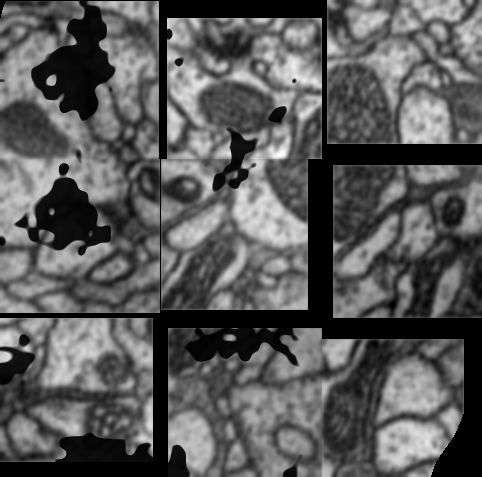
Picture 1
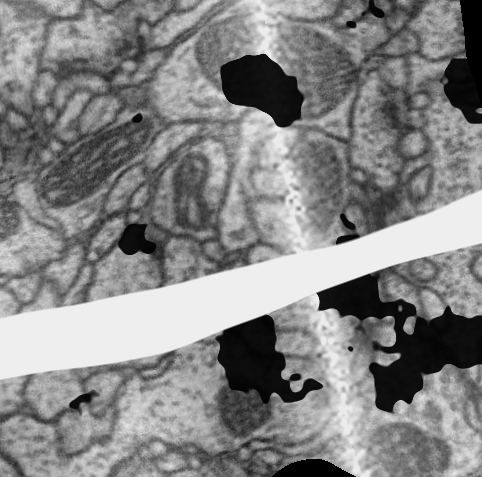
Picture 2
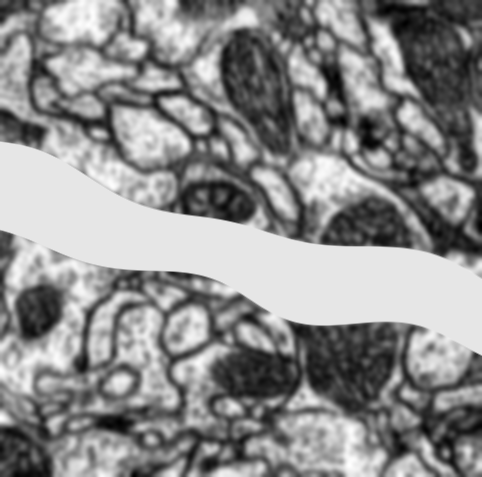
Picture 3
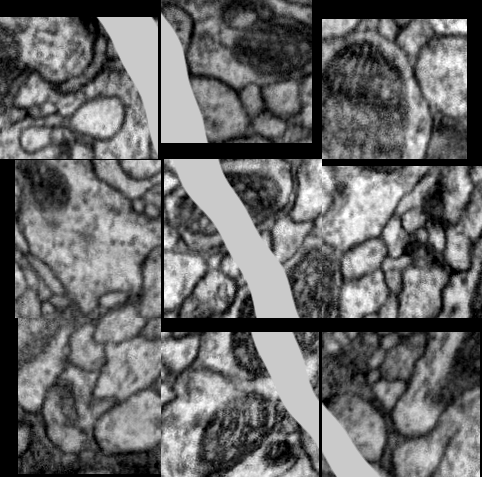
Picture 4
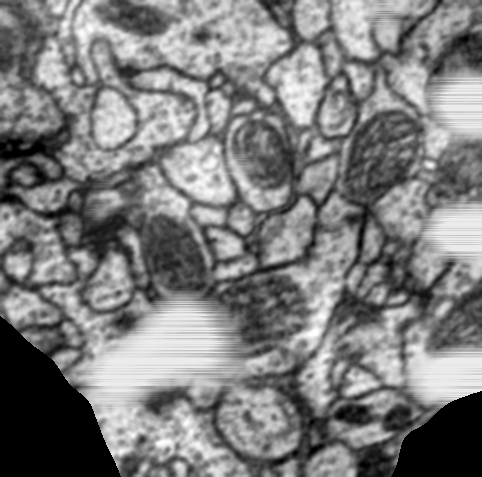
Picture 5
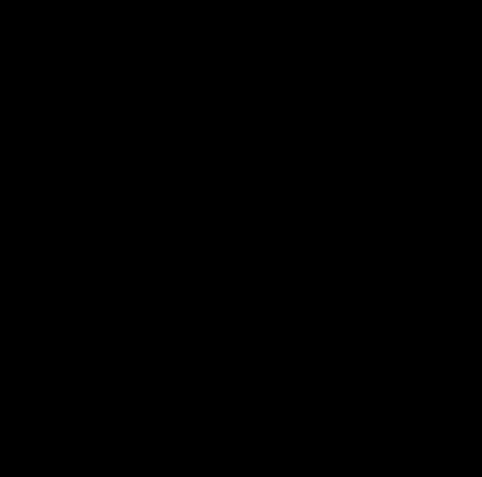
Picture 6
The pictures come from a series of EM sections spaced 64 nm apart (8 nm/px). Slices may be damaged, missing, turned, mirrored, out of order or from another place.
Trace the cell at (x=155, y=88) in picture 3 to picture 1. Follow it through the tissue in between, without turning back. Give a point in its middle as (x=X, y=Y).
(x=61, y=308)

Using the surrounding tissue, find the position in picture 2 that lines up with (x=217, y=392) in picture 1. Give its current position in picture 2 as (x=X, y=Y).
(x=26, y=135)

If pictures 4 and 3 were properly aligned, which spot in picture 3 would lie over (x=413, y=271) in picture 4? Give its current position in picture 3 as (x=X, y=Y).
(x=358, y=101)

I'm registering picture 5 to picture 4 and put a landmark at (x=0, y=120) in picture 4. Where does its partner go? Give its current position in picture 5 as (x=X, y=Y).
(x=67, y=28)

